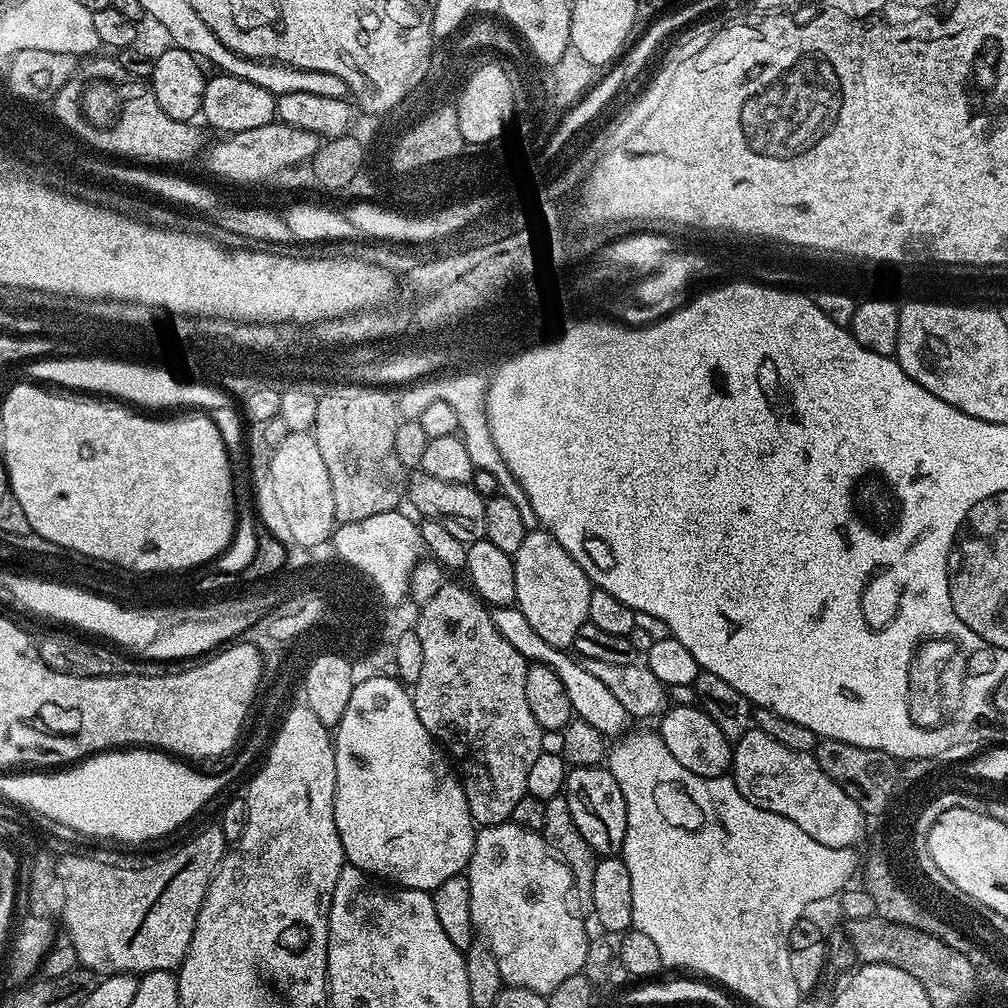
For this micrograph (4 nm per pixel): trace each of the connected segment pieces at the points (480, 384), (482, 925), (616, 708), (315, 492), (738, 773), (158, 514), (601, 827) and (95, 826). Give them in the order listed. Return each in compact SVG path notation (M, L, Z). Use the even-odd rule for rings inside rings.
M464 370L464 371L461 371L461 372L448 374L448 375L454 375L454 376L448 376L446 378L442 378L443 376L436 376L436 377L433 377L433 378L425 379L423 381L419 381L417 383L413 383L411 386L405 387L403 389L403 391L401 391L401 392L404 392L404 393L402 393L402 394L399 393L399 396L398 396L398 412L399 412L399 415L401 417L403 417L404 420L415 420L417 418L423 417L423 415L422 415L423 412L426 411L427 408L430 407L433 404L433 402L444 402L444 403L448 404L454 412L454 416L456 418L456 422L457 422L458 428L459 428L459 429L457 429L457 431L458 431L458 434L459 434L463 444L466 446L466 450L469 451L470 462L473 466L473 469L487 470L488 472L492 473L494 475L494 478L496 478L496 480L497 480L499 493L501 495L504 495L506 498L508 498L508 500L510 500L512 503L514 503L516 505L516 509L518 509L520 517L522 517L522 520L524 521L524 524L525 524L526 528L528 530L535 529L537 527L536 515L534 514L533 507L530 506L529 499L526 498L525 491L522 490L521 484L519 482L517 482L517 480L514 478L514 476L512 474L510 474L509 468L506 466L506 464L504 462L502 462L501 455L498 454L497 448L495 446L493 446L493 438L492 438L492 435L490 434L490 430L489 430L489 426L488 426L488 417L486 416L486 414L484 412L484 399L485 399L485 397L487 396L487 393L488 393L489 377L486 374L485 374L485 376L482 375L482 374L478 374L478 372L479 371L476 371L476 370Z
M485 824L476 833L474 850L468 860L466 875L470 882L470 918L472 919L473 929L478 933L479 939L488 944L489 949L493 952L495 962L498 962L498 971L501 974L503 983L509 988L525 988L535 992L545 994L554 990L566 978L579 976L584 971L586 962L586 950L590 943L590 935L584 929L585 921L577 916L575 911L570 907L570 897L572 896L572 875L564 863L556 857L556 853L549 848L548 843L544 841L543 835L539 832L531 832L522 826L513 824Z
M507 604L501 608L492 608L491 613L494 626L498 626L498 634L502 634L502 638L506 638L506 642L510 642L510 646L514 646L518 654L522 654L529 662L546 665L554 670L554 674L558 674L558 678L562 678L562 686L566 686L570 706L579 719L590 722L590 726L594 726L594 730L601 732L605 738L619 738L625 735L629 727L627 724L630 723L626 706L622 706L622 702L618 702L618 698L614 698L614 694L610 694L607 686L598 678L594 678L590 670L585 670L571 651L555 648L541 635L536 634L517 606Z
M311 431L284 434L280 445L275 445L266 467L268 477L264 484L268 489L264 492L264 509L260 514L258 512L258 516L268 531L282 541L305 545L311 550L317 547L316 544L327 545L338 521L334 514L334 490L330 490L330 474L326 474L326 462L322 462L322 453L318 450L315 435Z
M751 727L732 749L730 775L746 802L754 802L762 810L782 814L806 834L812 832L866 832L866 815L842 786L834 782L818 766L810 752L790 750L770 734L758 727Z
M16 382L11 387L12 394L4 412L8 463L11 465L12 480L20 503L24 505L32 524L44 536L93 556L120 561L120 564L131 565L132 568L174 568L193 564L199 569L204 566L204 557L213 555L217 549L223 552L221 544L227 540L229 529L236 525L237 513L233 507L231 466L227 451L222 450L219 437L216 432L212 432L212 425L208 424L206 416L199 416L194 420L180 419L176 424L148 424L148 420L136 420L128 413L120 412L117 407L111 409L107 405L93 406L79 400L63 400L53 391L46 396L48 388L33 383Z
M599 764L569 767L568 780L564 783L562 794L570 806L574 826L578 826L582 838L586 838L597 857L623 853L626 838L626 798L622 798L622 789L611 770Z
M146 742L144 746L138 744L130 744L128 746L128 754L112 754L106 758L98 758L94 762L90 760L72 760L72 762L46 762L44 766L37 766L38 770L32 772L32 776L24 776L24 784L16 784L16 802L24 800L24 810L32 812L36 808L40 808L40 812L48 812L48 816L56 816L56 820L64 820L64 824L76 824L81 837L101 836L104 840L121 840L124 844L140 844L143 840L156 840L159 836L168 836L175 828L180 828L200 807L207 805L218 794L220 785L224 784L224 774L226 770L218 770L218 762L216 762L216 754L208 754L204 760L194 760L190 768L184 766L182 758L174 758L170 750L162 750L160 754L156 754L156 750L152 746L148 746Z

